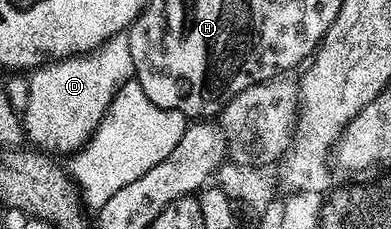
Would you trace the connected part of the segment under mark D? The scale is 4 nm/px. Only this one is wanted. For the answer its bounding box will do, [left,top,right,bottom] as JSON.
[22,34,136,156]

